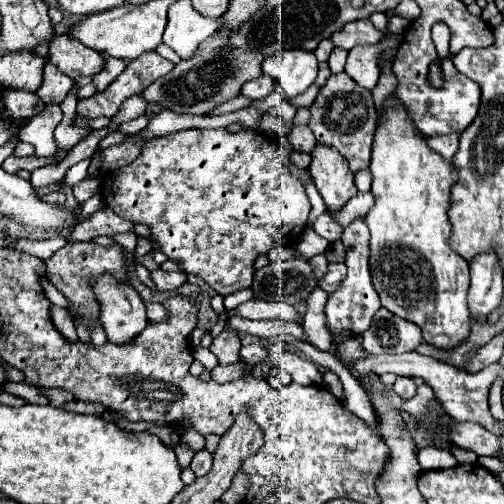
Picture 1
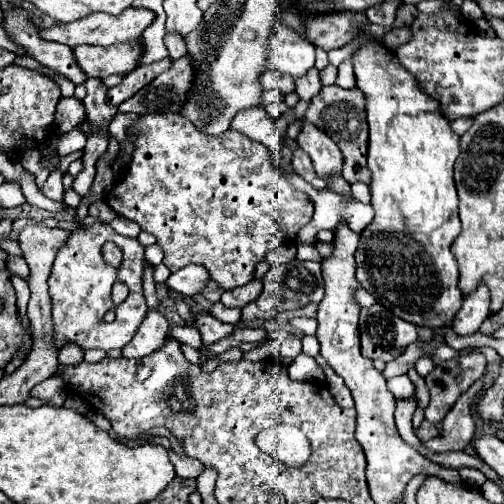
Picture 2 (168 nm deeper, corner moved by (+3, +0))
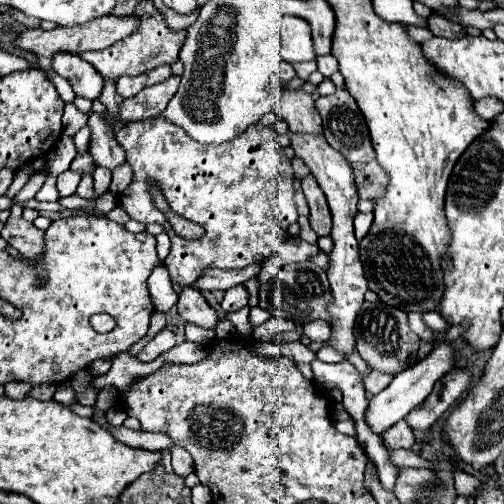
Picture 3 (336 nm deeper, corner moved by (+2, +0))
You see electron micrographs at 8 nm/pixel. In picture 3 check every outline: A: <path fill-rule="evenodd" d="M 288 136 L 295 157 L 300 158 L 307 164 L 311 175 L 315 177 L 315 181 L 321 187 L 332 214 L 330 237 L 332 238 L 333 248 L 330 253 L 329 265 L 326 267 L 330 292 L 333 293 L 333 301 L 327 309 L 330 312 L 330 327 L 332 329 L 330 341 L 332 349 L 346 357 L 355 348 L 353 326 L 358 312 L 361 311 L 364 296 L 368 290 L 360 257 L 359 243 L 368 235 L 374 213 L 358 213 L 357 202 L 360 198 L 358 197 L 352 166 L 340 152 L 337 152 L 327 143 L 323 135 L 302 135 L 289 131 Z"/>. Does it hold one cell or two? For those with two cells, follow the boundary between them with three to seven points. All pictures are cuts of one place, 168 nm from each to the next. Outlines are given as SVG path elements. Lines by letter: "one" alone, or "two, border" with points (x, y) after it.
A: two, border (358, 213), (353, 218), (353, 233), (358, 243)

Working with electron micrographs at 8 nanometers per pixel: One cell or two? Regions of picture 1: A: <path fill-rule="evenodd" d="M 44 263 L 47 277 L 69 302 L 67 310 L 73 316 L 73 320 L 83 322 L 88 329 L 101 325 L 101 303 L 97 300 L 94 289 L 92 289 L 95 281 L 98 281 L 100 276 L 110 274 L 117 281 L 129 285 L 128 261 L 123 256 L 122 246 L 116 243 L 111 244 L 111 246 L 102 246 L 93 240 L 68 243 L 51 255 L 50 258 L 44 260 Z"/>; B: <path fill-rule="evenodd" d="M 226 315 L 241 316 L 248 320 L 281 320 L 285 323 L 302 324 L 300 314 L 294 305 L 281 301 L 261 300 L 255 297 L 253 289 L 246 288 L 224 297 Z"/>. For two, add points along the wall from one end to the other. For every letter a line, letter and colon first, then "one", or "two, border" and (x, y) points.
A: one
B: two, border (254, 297), (240, 303), (226, 311)

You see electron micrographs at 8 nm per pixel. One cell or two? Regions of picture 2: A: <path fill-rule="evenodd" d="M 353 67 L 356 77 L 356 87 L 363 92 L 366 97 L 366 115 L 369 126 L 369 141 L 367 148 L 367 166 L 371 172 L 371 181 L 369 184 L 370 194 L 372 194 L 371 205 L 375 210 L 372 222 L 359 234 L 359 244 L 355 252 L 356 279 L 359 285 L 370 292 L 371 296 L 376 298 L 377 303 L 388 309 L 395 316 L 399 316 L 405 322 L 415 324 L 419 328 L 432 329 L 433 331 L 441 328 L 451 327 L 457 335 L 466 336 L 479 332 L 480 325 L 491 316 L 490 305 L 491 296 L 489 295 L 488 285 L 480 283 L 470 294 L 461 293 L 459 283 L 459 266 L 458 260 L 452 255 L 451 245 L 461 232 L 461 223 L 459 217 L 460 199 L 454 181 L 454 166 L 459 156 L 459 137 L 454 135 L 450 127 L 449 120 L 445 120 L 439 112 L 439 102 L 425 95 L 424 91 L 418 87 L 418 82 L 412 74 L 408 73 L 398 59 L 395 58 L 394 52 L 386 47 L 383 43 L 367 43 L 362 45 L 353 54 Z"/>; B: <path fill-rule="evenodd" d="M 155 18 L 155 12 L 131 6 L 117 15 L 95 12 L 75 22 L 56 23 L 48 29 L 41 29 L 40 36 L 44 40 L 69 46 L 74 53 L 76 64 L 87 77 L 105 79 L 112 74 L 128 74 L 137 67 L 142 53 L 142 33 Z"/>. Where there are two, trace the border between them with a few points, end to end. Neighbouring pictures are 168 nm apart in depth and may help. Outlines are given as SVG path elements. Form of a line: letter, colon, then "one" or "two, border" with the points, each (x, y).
A: two, border (465, 295), (453, 317), (451, 326)
B: two, border (139, 42), (115, 43), (107, 47), (80, 44), (72, 49)

